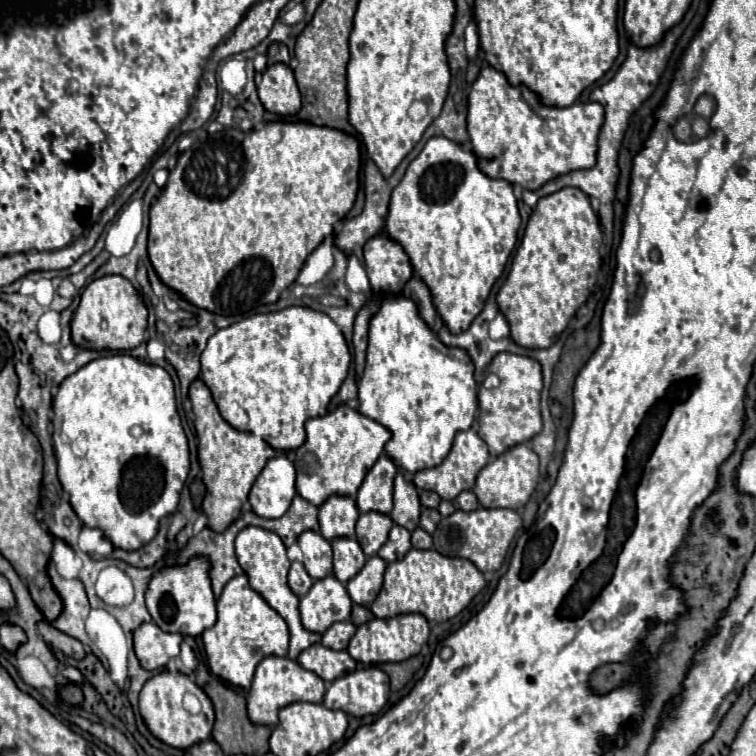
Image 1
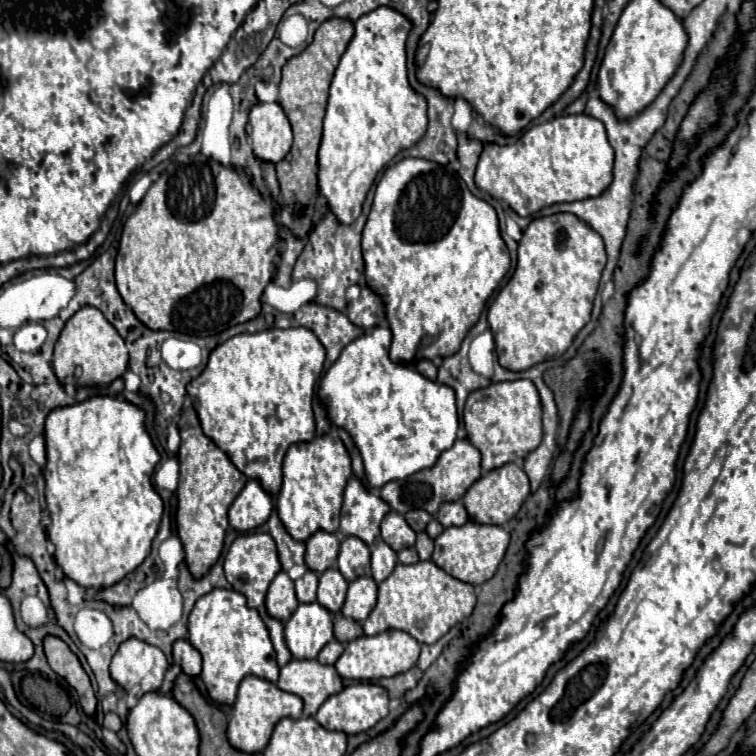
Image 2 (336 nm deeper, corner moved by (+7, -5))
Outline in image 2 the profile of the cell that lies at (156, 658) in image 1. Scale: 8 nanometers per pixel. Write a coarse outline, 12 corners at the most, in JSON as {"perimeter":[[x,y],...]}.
{"perimeter":[[142,640],[120,644],[110,676],[126,692],[158,692],[168,660]]}

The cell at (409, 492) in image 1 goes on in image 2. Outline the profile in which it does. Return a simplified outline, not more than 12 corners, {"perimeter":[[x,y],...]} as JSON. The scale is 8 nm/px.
{"perimeter":[[388,512],[382,540],[392,550],[412,548],[416,532],[404,516]]}

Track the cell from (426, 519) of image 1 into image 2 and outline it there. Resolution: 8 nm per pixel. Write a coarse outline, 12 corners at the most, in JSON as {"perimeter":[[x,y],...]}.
{"perimeter":[[426,532],[418,534],[416,548],[420,560],[430,560],[434,542]]}

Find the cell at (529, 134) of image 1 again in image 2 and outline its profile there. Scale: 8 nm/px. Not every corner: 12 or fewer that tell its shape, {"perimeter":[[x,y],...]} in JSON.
{"perimeter":[[568,114],[484,146],[476,186],[530,216],[600,196],[604,124]]}

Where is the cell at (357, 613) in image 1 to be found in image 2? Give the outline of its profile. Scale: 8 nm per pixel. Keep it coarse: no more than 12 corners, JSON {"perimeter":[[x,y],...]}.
{"perimeter":[[332,614],[334,638],[348,644],[364,634],[362,624]]}

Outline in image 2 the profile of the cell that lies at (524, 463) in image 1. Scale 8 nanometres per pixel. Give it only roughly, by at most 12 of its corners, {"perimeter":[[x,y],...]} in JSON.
{"perimeter":[[522,468],[482,474],[462,504],[476,524],[506,524],[530,494]]}

